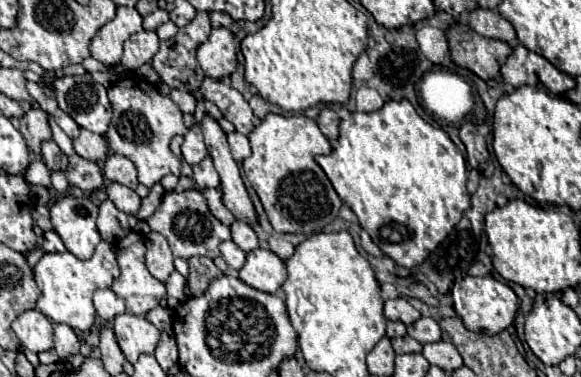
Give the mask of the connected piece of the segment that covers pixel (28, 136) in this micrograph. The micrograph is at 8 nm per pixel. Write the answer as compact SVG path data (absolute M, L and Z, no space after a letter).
M30 109L20 119L20 133L26 139L34 157L40 159L42 157L42 153L40 153L42 143L52 139L52 131L50 131L50 125L48 125L48 115L42 109Z

